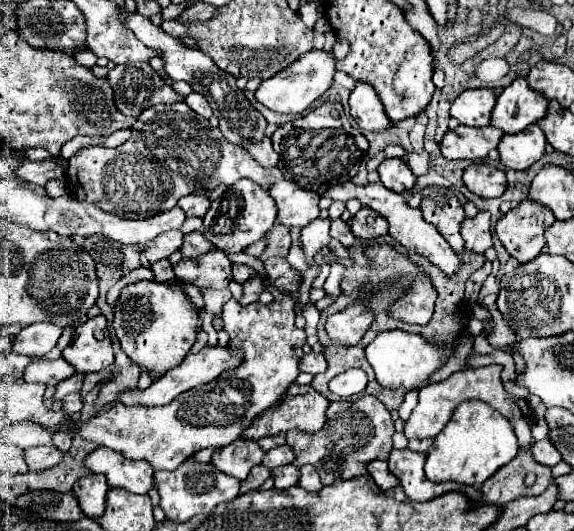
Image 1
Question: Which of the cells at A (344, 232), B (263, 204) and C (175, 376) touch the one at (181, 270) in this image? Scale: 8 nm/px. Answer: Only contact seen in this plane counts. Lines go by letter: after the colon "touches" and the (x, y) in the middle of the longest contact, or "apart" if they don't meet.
A: apart
B: touches (221, 250)
C: apart

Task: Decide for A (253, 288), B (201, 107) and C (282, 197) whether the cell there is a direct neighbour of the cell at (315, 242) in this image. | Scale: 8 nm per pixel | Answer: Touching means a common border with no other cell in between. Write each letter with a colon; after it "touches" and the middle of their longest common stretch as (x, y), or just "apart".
A: apart
B: apart
C: touches (310, 222)

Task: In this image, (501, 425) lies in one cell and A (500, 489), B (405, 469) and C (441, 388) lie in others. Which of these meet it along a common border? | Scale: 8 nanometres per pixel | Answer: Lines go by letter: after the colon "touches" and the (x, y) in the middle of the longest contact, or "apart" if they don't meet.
A: touches (499, 468)
B: touches (446, 481)
C: touches (490, 406)

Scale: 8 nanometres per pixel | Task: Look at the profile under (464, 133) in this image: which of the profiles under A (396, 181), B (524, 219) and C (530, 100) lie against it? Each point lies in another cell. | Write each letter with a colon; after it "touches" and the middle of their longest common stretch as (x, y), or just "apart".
A: apart
B: apart
C: touches (497, 128)

